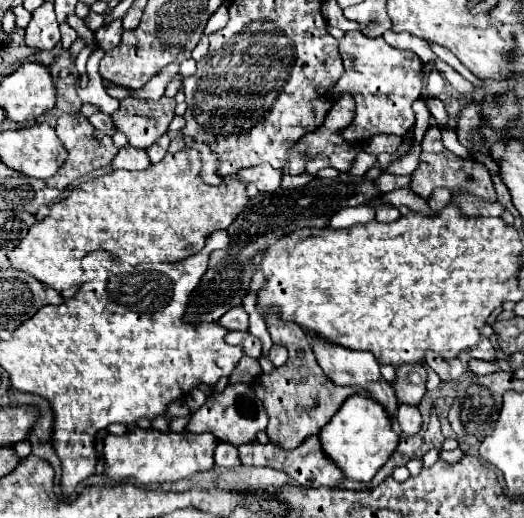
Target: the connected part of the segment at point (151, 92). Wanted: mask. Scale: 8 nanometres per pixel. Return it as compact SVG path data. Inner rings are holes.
M169 64L164 69L151 78L140 89L127 89L133 99L151 99L157 100L164 95L165 89L172 78L179 72L178 64Z

